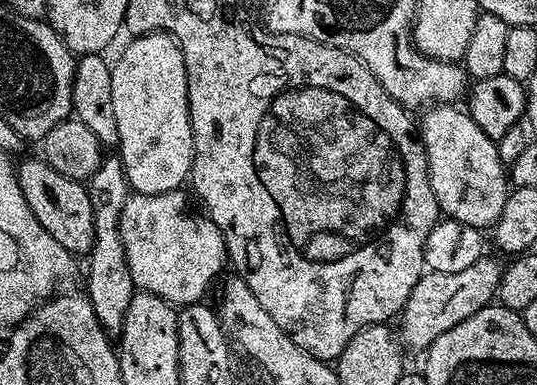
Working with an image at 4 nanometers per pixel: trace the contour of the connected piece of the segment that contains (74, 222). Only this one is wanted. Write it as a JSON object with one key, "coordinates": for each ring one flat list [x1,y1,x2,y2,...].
{"coordinates":[[40,156,16,166,17,182,23,191,23,199,27,199,27,207,31,207,31,215,43,223,43,231,56,239,68,253,87,255,95,243,95,215,91,211,89,190,75,179,67,179,67,175,59,175]]}

